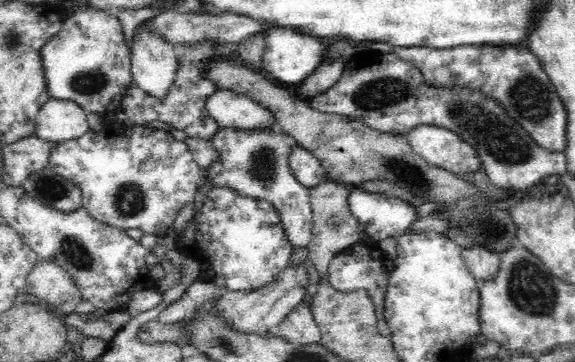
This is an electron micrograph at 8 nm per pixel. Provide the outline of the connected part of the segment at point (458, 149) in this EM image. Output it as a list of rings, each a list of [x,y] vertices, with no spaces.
[[[421,124],[413,126],[406,135],[413,151],[431,166],[463,175],[470,170],[477,170],[480,165],[475,149],[450,129]]]

